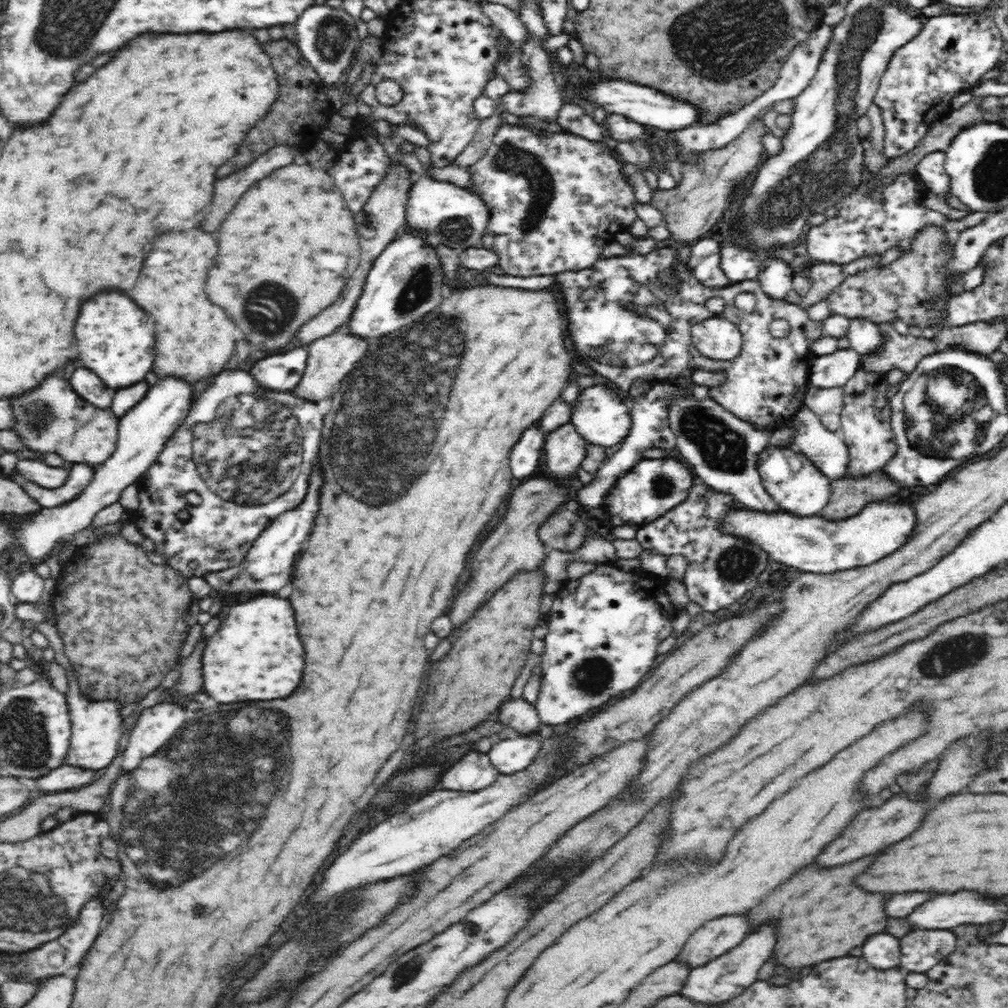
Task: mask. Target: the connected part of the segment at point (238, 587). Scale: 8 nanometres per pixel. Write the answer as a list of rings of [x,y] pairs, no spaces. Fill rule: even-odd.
[[[319,457],[312,470],[308,494],[302,504],[294,510],[283,512],[274,519],[252,543],[246,556],[232,568],[222,569],[218,572],[208,572],[203,578],[222,596],[244,596],[244,594],[258,594],[260,592],[278,592],[290,582],[292,568],[296,562],[296,556],[302,548],[304,536],[308,536],[313,530],[313,524],[318,514],[320,489],[322,487],[321,464]]]

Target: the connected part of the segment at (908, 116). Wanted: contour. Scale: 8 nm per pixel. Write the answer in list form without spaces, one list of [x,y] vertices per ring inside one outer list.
[[[946,13],[934,18],[928,17],[919,35],[891,56],[873,96],[873,103],[881,108],[881,122],[885,126],[884,156],[890,162],[896,162],[916,149],[934,122],[940,121],[953,110],[950,102],[954,96],[968,91],[988,70],[1000,66],[1003,44],[1004,40],[991,13],[987,13],[987,16],[986,13]]]

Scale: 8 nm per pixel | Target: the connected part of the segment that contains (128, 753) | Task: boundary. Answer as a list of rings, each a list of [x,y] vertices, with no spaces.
[[[164,702],[143,710],[123,752],[122,772],[131,773],[144,758],[156,755],[184,724],[188,718],[186,712],[181,705]]]

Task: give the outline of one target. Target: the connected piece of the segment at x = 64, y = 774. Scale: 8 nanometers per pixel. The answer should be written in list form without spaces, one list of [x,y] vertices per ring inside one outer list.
[[[61,765],[52,770],[47,776],[36,778],[36,788],[44,793],[76,790],[83,785],[92,783],[97,772],[76,766]]]

